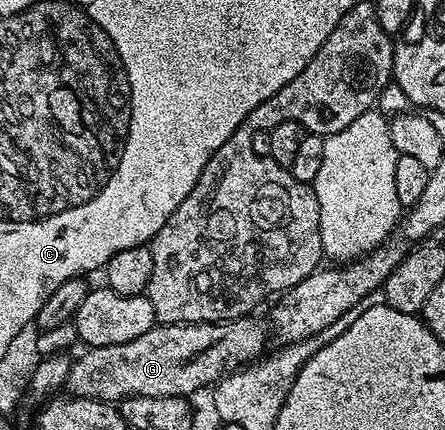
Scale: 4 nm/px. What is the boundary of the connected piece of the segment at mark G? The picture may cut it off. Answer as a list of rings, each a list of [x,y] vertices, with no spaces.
[[[256,317],[236,318],[234,322],[204,322],[203,324],[187,324],[186,326],[166,326],[158,324],[152,326],[143,336],[135,336],[135,340],[127,340],[127,344],[111,344],[110,346],[95,346],[86,349],[86,354],[76,355],[73,367],[69,373],[67,390],[74,398],[97,398],[100,402],[120,403],[126,398],[135,398],[137,396],[193,396],[196,390],[212,387],[221,381],[227,372],[236,371],[254,360],[260,359],[263,352],[261,349],[265,346],[265,330],[256,322]]]

